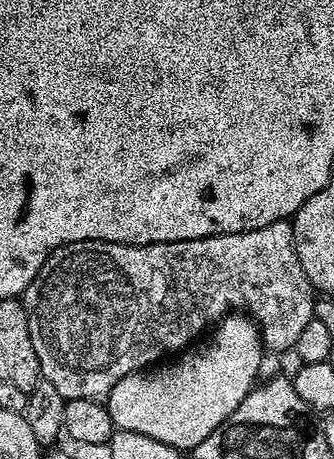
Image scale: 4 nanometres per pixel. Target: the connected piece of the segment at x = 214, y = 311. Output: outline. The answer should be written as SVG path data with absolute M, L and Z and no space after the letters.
M286 219L275 220L269 226L258 228L252 232L234 232L224 236L206 236L205 238L182 240L172 244L110 244L100 240L82 240L76 244L62 244L43 263L37 278L33 278L31 285L23 291L21 303L23 309L27 311L29 338L33 342L33 350L37 354L37 362L39 363L42 379L53 382L53 387L57 389L57 394L61 394L66 401L89 398L90 400L103 402L106 401L108 394L113 390L113 386L117 386L117 382L121 382L121 378L158 365L164 358L192 347L208 329L218 324L224 316L234 313L236 310L242 310L255 321L259 334L263 337L264 345L270 351L271 348L275 352L283 352L286 348L287 351L294 349L301 330L305 330L305 326L309 326L309 322L315 319L316 299L317 293L311 287L305 270L301 270L301 262L297 258L295 230L292 221Z

